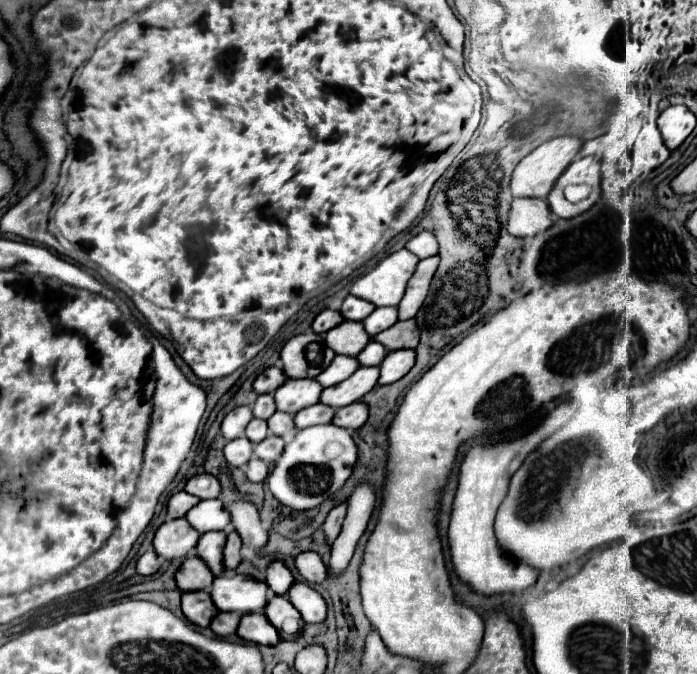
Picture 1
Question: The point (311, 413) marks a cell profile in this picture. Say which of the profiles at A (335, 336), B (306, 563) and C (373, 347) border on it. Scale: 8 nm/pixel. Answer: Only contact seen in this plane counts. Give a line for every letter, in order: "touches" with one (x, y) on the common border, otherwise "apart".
A: apart
B: apart
C: apart

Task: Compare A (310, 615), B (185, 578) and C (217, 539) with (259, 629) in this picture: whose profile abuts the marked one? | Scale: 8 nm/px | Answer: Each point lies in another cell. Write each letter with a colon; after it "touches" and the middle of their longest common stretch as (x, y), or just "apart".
A: apart
B: apart
C: apart

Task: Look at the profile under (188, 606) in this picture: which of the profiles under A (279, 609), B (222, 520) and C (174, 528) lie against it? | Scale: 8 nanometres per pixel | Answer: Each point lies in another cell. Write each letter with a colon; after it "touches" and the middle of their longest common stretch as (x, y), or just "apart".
A: apart
B: apart
C: apart

